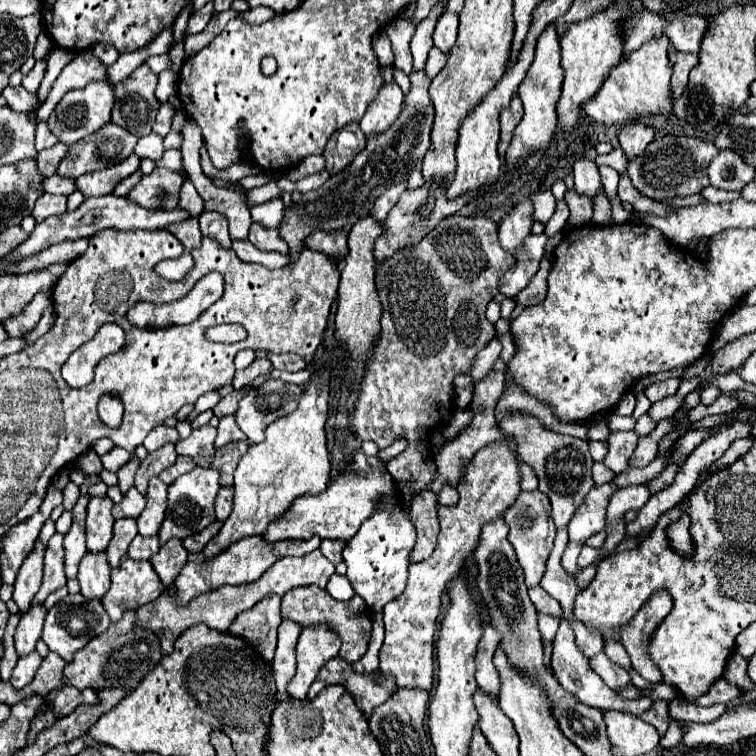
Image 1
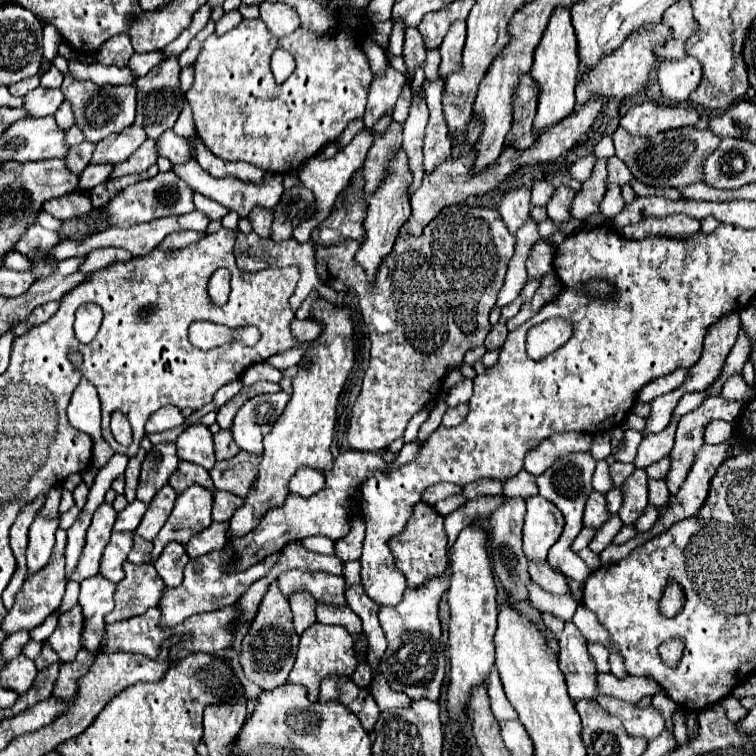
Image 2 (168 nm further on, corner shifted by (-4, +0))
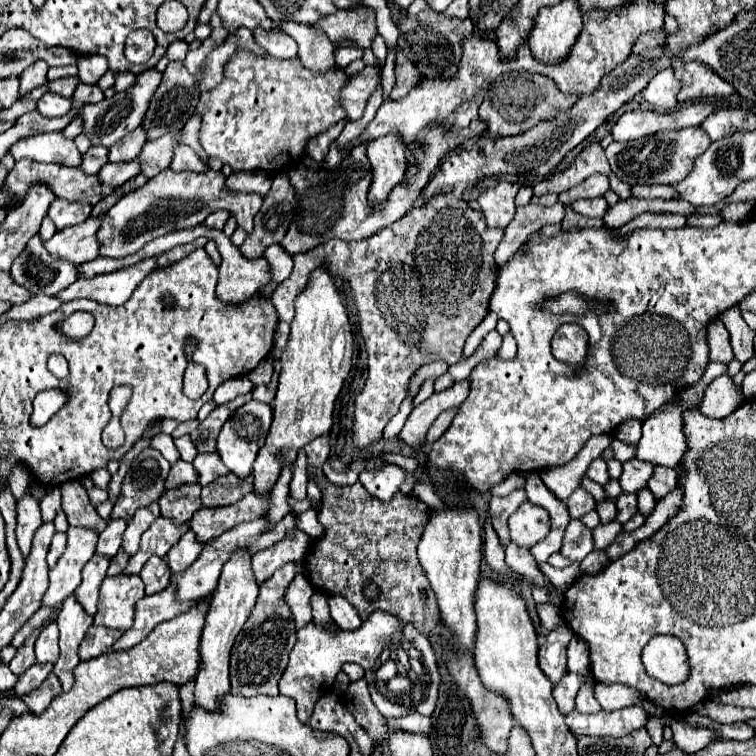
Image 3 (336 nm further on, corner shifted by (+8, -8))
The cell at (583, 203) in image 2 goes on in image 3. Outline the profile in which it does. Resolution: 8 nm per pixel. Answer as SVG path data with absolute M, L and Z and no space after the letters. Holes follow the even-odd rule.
M534 203L518 207L514 219L504 230L503 239L496 249L496 255L494 255L496 265L502 267L504 263L508 263L508 259L512 259L512 255L526 243L526 239L534 231L542 229L544 225L562 223L564 213L566 213L566 205L562 203L556 203L552 207L542 207Z

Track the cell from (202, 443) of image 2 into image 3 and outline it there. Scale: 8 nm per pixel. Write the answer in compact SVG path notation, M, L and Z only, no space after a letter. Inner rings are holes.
M178 459L178 461L172 465L172 469L170 469L170 473L168 473L166 489L176 487L176 485L180 485L180 483L198 483L198 471L192 467L192 463L182 461L182 459Z

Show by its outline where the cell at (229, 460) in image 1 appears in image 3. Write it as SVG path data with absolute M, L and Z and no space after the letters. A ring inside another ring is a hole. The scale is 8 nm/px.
M228 473L202 487L202 503L206 507L222 507L238 503L246 493L252 491L252 475L240 479L234 473Z

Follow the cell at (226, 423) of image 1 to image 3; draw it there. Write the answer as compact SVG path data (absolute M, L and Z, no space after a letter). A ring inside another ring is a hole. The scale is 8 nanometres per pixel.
M198 453L192 463L194 463L196 471L200 473L200 481L198 481L200 485L208 485L216 477L228 473L228 467L222 463L218 453Z

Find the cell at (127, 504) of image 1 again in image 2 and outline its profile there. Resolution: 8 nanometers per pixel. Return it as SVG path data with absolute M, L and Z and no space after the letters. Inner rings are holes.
M132 501L124 511L118 513L114 531L136 531L144 513L146 513L146 505L142 501Z

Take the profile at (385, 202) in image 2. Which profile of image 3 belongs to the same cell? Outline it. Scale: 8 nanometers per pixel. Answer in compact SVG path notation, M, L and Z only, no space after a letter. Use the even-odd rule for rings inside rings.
M386 135L368 143L368 161L372 167L368 201L372 209L380 209L382 203L388 201L390 191L402 183L406 173L404 149L398 135Z

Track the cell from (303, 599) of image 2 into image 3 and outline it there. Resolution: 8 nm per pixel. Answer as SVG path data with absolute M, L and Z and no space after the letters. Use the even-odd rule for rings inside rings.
M296 575L286 589L286 603L290 607L296 629L302 629L304 625L308 625L312 621L312 615L310 615L312 593L314 593L314 589L308 583L308 579L304 579L304 575Z

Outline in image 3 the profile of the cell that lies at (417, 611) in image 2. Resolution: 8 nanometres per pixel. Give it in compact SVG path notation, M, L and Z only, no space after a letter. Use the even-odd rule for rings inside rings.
M378 609L370 613L356 631L338 631L334 635L330 629L316 627L312 623L298 629L296 645L280 679L280 693L296 701L298 719L302 723L308 721L314 703L322 695L330 693L340 667L346 661L358 661L358 665L364 667L372 701L384 717L400 717L414 711L432 715L438 699L440 675L428 637L424 633L420 635L412 623L404 625L396 615Z

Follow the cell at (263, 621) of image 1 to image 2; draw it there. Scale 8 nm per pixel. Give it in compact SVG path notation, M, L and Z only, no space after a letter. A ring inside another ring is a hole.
M272 583L258 607L258 615L248 635L242 641L240 665L244 669L244 677L256 683L260 689L274 689L278 685L284 685L296 661L298 643L300 643L300 637L294 633L292 611L290 611L288 599L278 589L278 583Z

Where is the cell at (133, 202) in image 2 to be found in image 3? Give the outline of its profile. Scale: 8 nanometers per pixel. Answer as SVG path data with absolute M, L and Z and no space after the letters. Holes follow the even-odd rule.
M104 215L88 217L84 223L80 225L72 225L68 229L56 231L56 235L44 243L44 247L62 259L68 259L74 265L92 261L98 257L98 249L100 249L100 239L96 235L96 231L100 229L104 221Z

